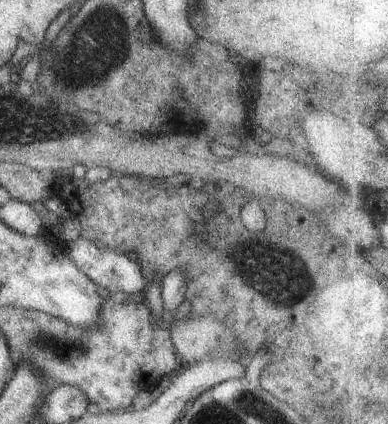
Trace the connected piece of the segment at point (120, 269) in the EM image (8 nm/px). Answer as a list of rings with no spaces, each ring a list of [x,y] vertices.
[[[79,237],[76,242],[65,242],[70,260],[90,278],[102,292],[123,292],[129,298],[135,299],[148,288],[148,282],[141,272],[141,266],[132,262],[124,253],[118,253],[111,249],[101,250],[90,240]]]

